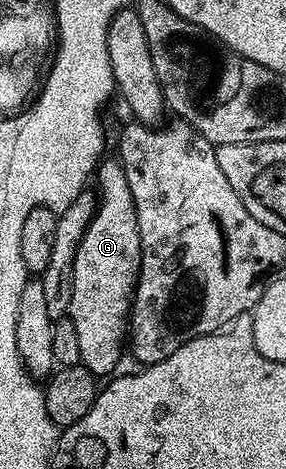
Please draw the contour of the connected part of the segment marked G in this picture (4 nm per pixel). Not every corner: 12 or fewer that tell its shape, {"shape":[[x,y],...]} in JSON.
{"shape":[[118,159],[71,268],[69,316],[96,378],[125,353],[141,267]]}

